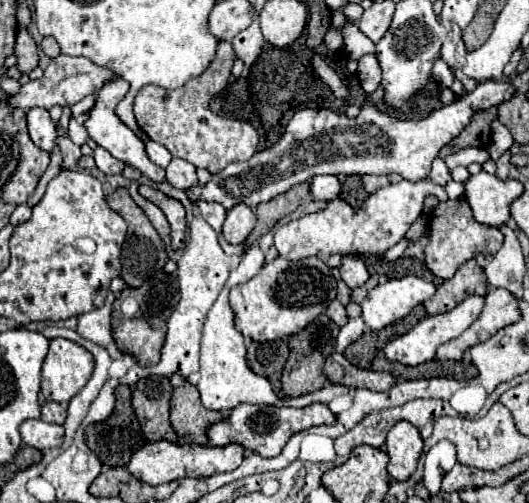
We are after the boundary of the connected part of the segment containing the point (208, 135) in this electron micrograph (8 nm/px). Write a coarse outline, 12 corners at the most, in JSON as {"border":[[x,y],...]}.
{"border":[[234,50],[182,88],[144,86],[138,126],[196,168],[216,174],[256,154],[248,122],[212,114]]}

